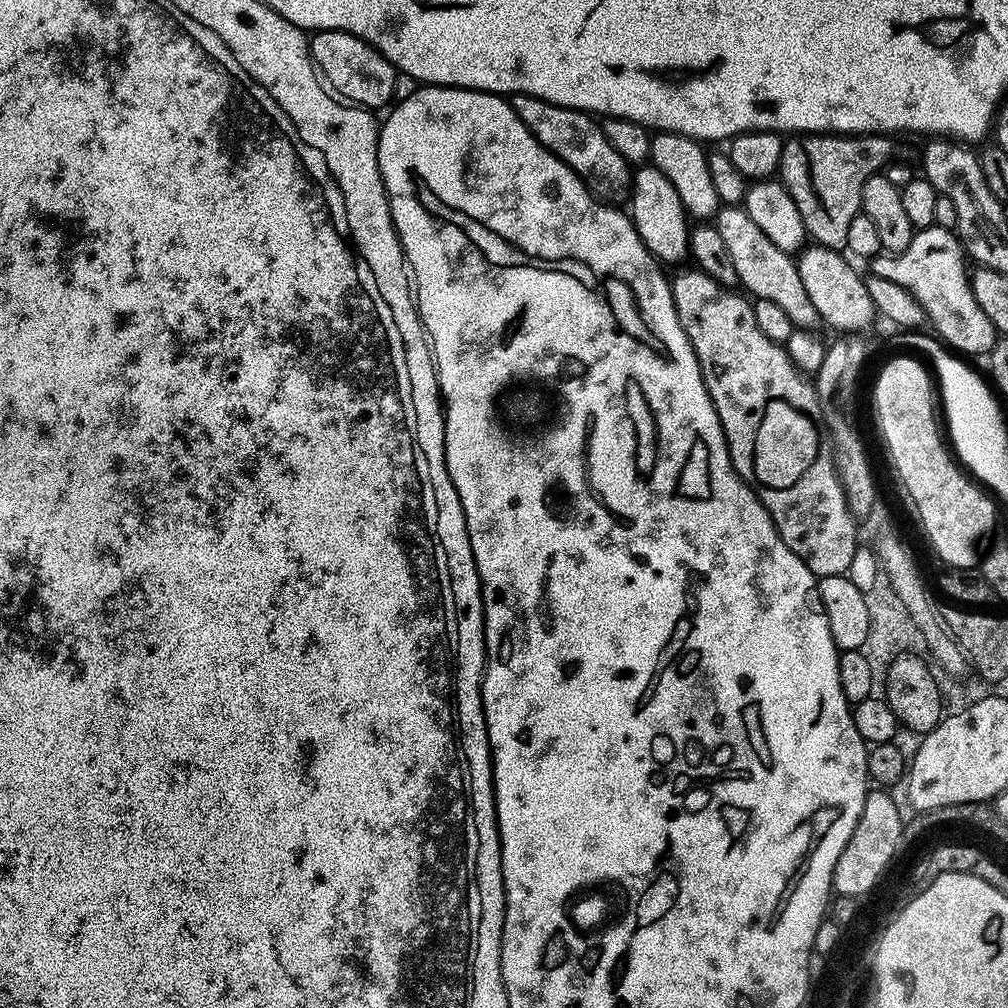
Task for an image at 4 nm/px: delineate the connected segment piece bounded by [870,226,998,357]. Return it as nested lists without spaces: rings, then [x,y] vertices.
[[[935,226],[919,229],[904,252],[880,254],[870,265],[871,275],[898,282],[898,286],[905,288],[919,302],[927,323],[936,327],[937,334],[945,340],[941,341],[949,349],[983,357],[996,345],[996,327],[986,314],[982,314],[982,306],[978,306],[978,298],[974,298],[970,264],[960,237],[953,229]]]

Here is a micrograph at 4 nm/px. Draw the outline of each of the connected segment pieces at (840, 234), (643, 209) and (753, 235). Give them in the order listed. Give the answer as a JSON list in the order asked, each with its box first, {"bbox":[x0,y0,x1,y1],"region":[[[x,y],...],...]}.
[{"bbox":[778,134,918,249],"region":[[[796,134],[784,140],[784,149],[780,159],[778,179],[786,186],[790,198],[794,198],[794,206],[798,206],[798,214],[802,214],[804,229],[809,237],[821,248],[846,249],[846,236],[850,222],[862,212],[862,186],[871,176],[877,175],[893,159],[897,152],[899,159],[912,162],[917,159],[918,152],[908,144],[896,144],[891,135],[869,134],[866,136],[842,136],[839,134]]]},{"bbox":[626,162,690,265],"region":[[[651,162],[637,167],[632,174],[632,191],[626,201],[626,212],[638,230],[638,238],[661,265],[680,264],[689,259],[690,217],[684,211],[682,198],[674,191],[670,178]]]},{"bbox":[714,207,821,330],"region":[[[721,207],[714,217],[714,225],[730,252],[739,283],[748,287],[747,291],[756,300],[774,302],[797,329],[812,330],[815,329],[815,324],[821,323],[818,310],[814,310],[814,302],[810,302],[810,294],[806,294],[806,286],[802,286],[797,261],[789,253],[778,250],[778,246],[774,246],[774,242],[770,242],[770,238],[762,234],[762,230],[754,223],[754,218],[750,218],[745,208]]]}]

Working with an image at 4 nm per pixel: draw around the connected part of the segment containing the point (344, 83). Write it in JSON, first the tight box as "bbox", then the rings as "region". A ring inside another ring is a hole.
{"bbox":[310,31,398,110],"region":[[[317,31],[310,40],[310,55],[323,83],[341,101],[369,110],[387,109],[393,103],[398,69],[375,46],[354,33]]]}

